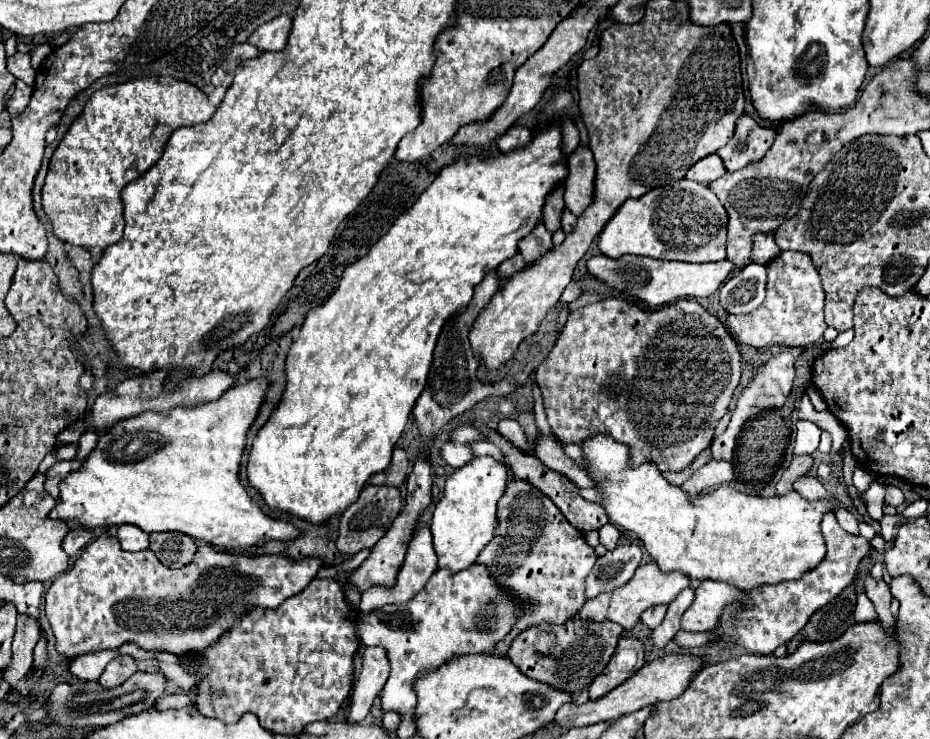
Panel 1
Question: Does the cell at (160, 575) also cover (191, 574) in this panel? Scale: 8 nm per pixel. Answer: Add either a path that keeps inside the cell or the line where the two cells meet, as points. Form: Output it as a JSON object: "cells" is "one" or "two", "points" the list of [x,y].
{"cells":"one","points":[[187,581]]}

